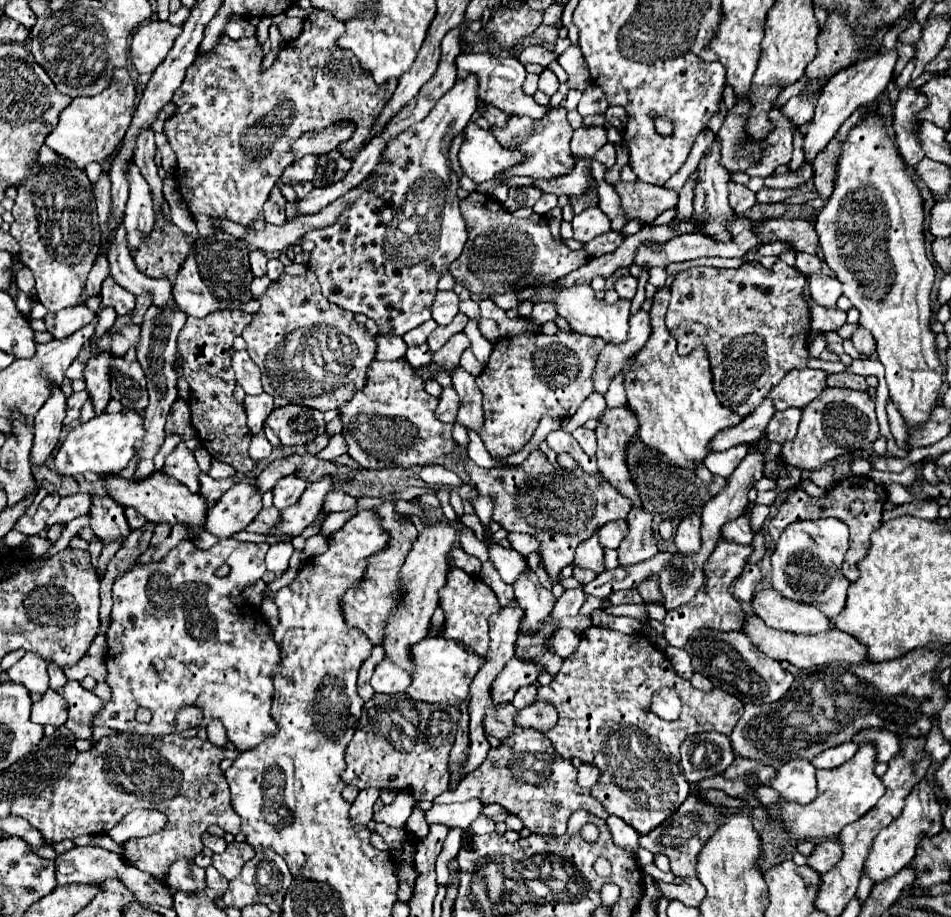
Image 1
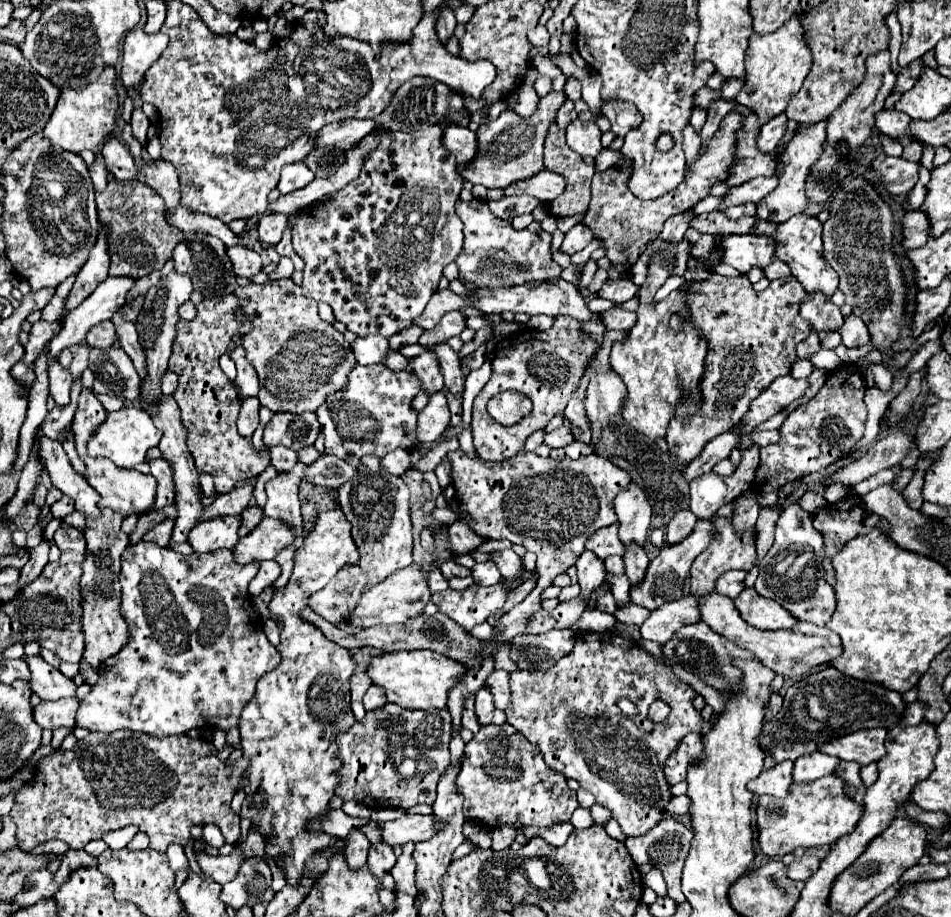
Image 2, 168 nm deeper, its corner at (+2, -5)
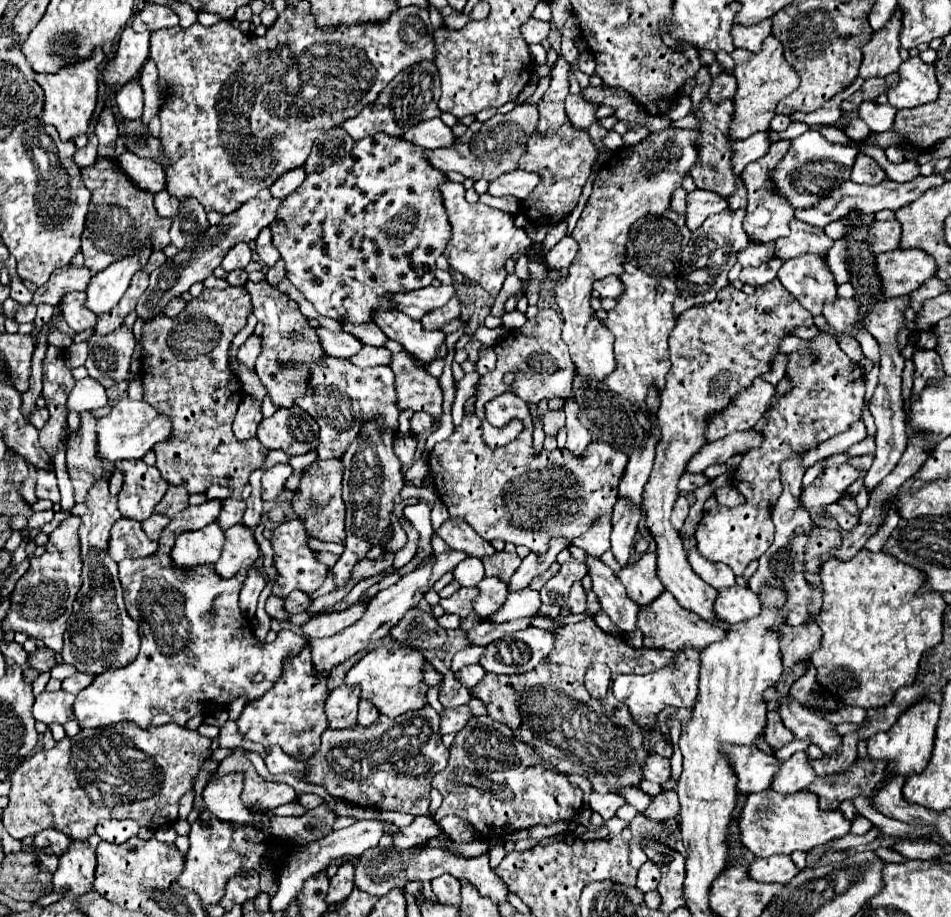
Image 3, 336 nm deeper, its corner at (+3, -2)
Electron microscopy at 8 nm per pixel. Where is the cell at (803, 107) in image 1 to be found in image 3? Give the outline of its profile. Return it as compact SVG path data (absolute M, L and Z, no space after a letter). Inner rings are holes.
M768 132L762 134L752 134L746 140L738 140L734 144L730 144L732 150L732 172L738 176L746 164L754 162L756 158L762 158L762 154L766 154L770 146L768 140Z

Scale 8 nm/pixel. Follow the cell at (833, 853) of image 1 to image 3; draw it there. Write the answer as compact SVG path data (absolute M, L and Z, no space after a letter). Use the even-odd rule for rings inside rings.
M772 854L768 858L754 858L748 864L748 874L756 882L778 882L778 884L786 884L798 872L800 870L792 864L790 856L782 856L782 854Z

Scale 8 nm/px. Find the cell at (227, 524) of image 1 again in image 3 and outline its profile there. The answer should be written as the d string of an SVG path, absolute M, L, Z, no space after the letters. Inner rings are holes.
M216 522L204 526L202 530L178 534L176 544L170 552L174 568L188 570L204 564L214 564L222 550L222 538L224 532Z

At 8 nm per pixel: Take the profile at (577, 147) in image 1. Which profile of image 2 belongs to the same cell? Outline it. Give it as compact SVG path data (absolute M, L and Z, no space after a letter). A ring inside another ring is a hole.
M575 119L569 127L567 127L567 145L579 153L579 155L589 155L589 157L597 157L603 149L601 145L601 131L593 121L581 121Z

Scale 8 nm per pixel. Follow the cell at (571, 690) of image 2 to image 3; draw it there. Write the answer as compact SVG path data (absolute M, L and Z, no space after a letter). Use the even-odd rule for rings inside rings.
M584 618L582 622L562 626L554 632L554 648L550 654L532 670L524 674L512 674L512 676L498 676L498 674L486 674L478 686L470 690L472 698L478 698L486 710L488 716L494 720L506 724L512 734L532 746L536 754L544 758L544 762L552 764L562 774L580 774L590 780L592 788L598 794L618 792L622 786L638 786L642 780L642 762L648 756L648 750L642 748L642 730L634 726L634 718L630 718L630 712L622 702L618 702L612 692L608 692L604 698L592 698L588 690L584 688L584 674L586 668L592 662L604 662L608 664L612 678L620 674L646 674L652 670L658 670L662 666L668 666L672 662L672 652L664 650L650 650L650 648L630 648L622 636L612 636L602 632L592 618Z

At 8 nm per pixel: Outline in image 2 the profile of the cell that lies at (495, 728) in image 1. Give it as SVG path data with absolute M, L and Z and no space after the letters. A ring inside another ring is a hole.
M471 699L465 701L465 711L463 711L463 727L471 729L473 733L477 733L481 729L481 723L477 721L477 713L475 713L475 703Z

